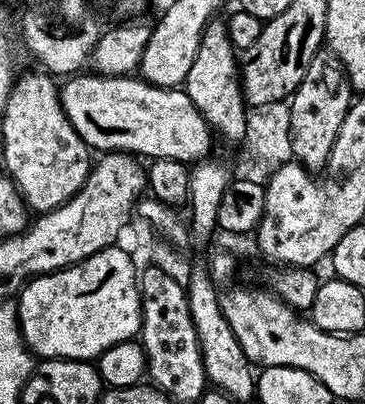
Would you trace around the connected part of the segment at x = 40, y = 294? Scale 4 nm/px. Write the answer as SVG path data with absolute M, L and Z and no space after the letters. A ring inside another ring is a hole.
M119 248L102 249L77 265L69 265L53 273L40 273L30 278L19 290L19 330L23 332L23 341L36 358L60 357L66 361L94 362L105 351L109 351L109 347L132 340L138 334L139 328L143 326L139 277L130 255Z

